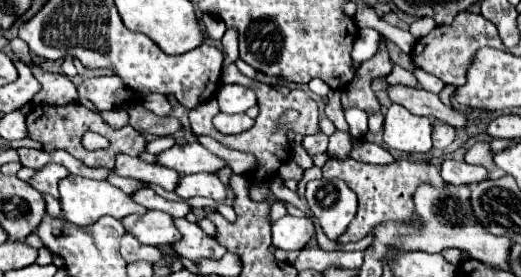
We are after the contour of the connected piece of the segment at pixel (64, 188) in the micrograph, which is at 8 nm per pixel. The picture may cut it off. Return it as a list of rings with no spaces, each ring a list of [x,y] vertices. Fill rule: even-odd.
[[[68,175],[58,183],[58,191],[60,191],[62,213],[74,225],[90,225],[102,215],[112,215],[116,219],[122,219],[126,215],[132,215],[132,213],[142,215],[146,211],[142,205],[134,203],[124,191],[120,191],[114,185],[110,185],[108,181],[92,181],[92,179],[86,179],[86,177]]]

